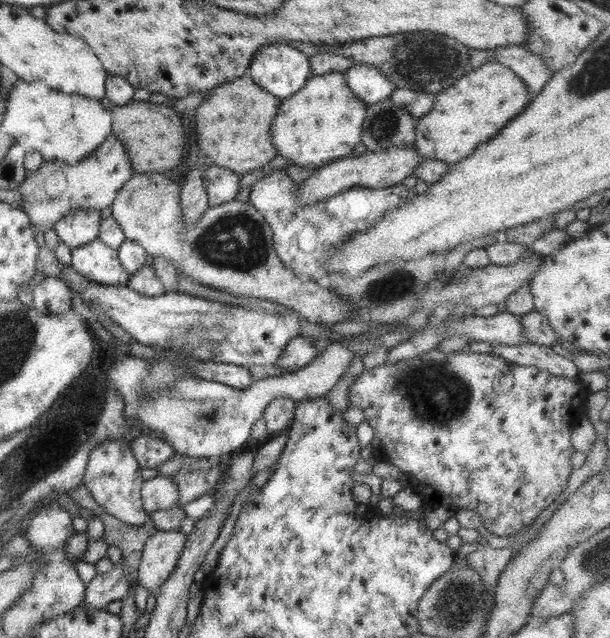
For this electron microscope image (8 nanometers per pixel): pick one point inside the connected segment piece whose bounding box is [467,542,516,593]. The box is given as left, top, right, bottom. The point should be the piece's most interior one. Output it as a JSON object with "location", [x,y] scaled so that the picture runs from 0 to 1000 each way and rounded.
{"location":[803,881]}

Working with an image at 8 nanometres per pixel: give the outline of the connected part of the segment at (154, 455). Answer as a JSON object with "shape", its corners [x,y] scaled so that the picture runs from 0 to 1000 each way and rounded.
{"shape":[[[248,677],[218,687],[216,704],[231,735],[261,732],[289,710],[279,696]]]}

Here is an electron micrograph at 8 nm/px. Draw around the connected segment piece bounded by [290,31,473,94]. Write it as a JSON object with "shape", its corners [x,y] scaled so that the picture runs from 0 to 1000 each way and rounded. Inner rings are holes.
{"shape":[[[682,49],[679,52],[641,53],[626,58],[610,58],[603,63],[577,64],[564,67],[561,72],[515,71],[502,66],[479,66],[482,72],[493,78],[502,88],[515,88],[523,82],[549,82],[577,92],[580,102],[602,100],[618,107],[639,129],[652,138],[675,138],[675,141],[700,141],[705,147],[715,147],[725,139],[741,135],[748,124],[770,110],[774,102],[769,97],[767,78],[772,75],[761,72],[746,60],[728,56],[702,49]]]}

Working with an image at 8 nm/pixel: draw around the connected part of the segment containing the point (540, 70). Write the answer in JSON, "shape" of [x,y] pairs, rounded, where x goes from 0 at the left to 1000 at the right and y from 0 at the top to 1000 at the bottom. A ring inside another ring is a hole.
{"shape":[[[836,71],[808,75],[807,97],[820,97],[841,110],[864,135],[864,143],[879,150],[890,135],[905,122],[905,113],[890,97],[887,88],[862,78],[857,71]]]}

